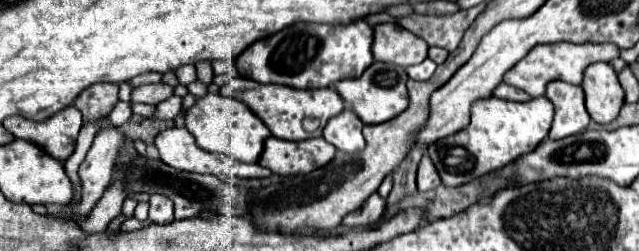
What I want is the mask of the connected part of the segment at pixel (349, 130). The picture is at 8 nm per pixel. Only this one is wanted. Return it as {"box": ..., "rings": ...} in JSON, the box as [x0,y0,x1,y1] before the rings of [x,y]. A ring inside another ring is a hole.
{"box":[323,108,365,152],"rings":[[[345,108],[339,116],[331,118],[323,130],[323,138],[331,142],[337,150],[343,152],[359,152],[365,148],[363,140],[363,122],[355,112]]]}

